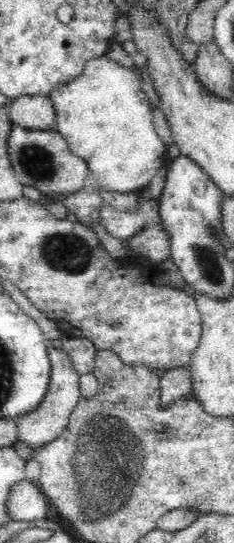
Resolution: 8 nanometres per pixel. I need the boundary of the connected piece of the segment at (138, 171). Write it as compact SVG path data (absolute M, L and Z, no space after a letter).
M99 57L91 59L85 73L71 83L57 87L49 95L55 107L55 129L63 135L69 151L85 159L91 173L101 181L101 189L115 193L141 193L159 173L167 157L167 147L155 133L153 103L143 91L139 75L121 63Z

